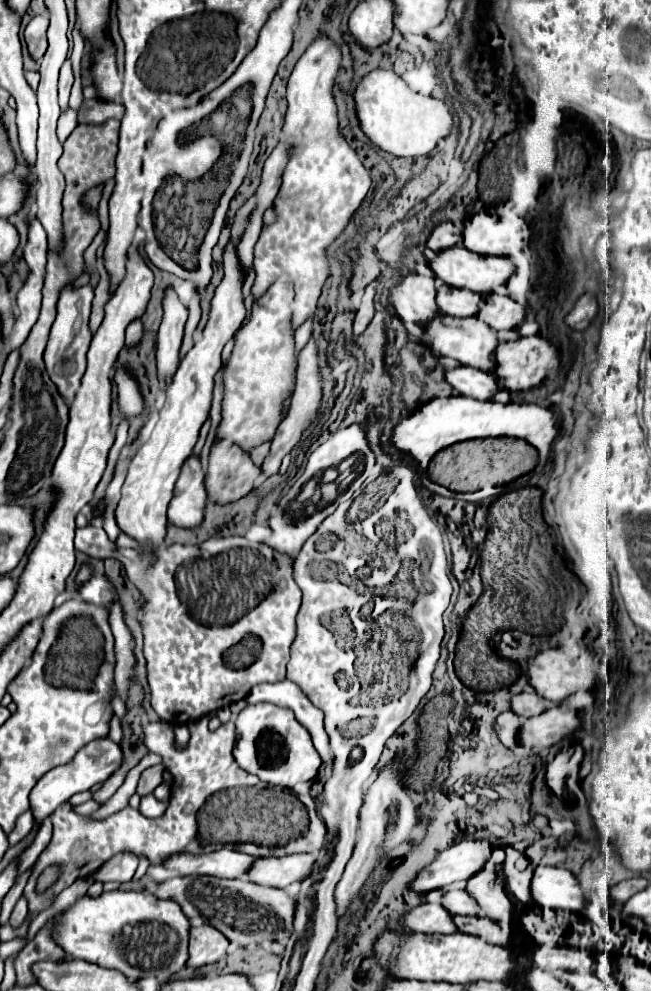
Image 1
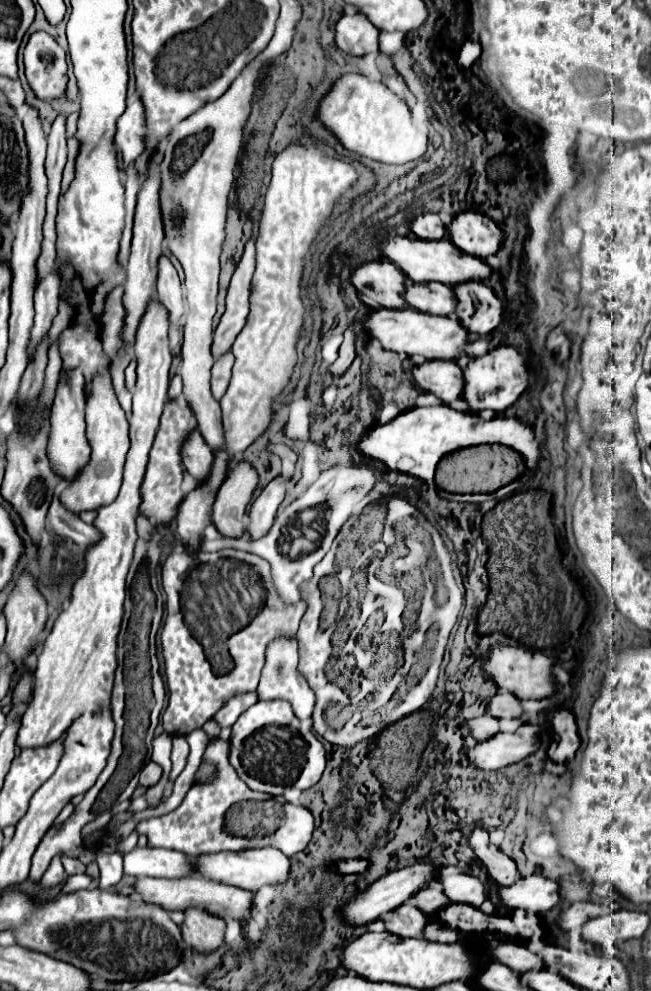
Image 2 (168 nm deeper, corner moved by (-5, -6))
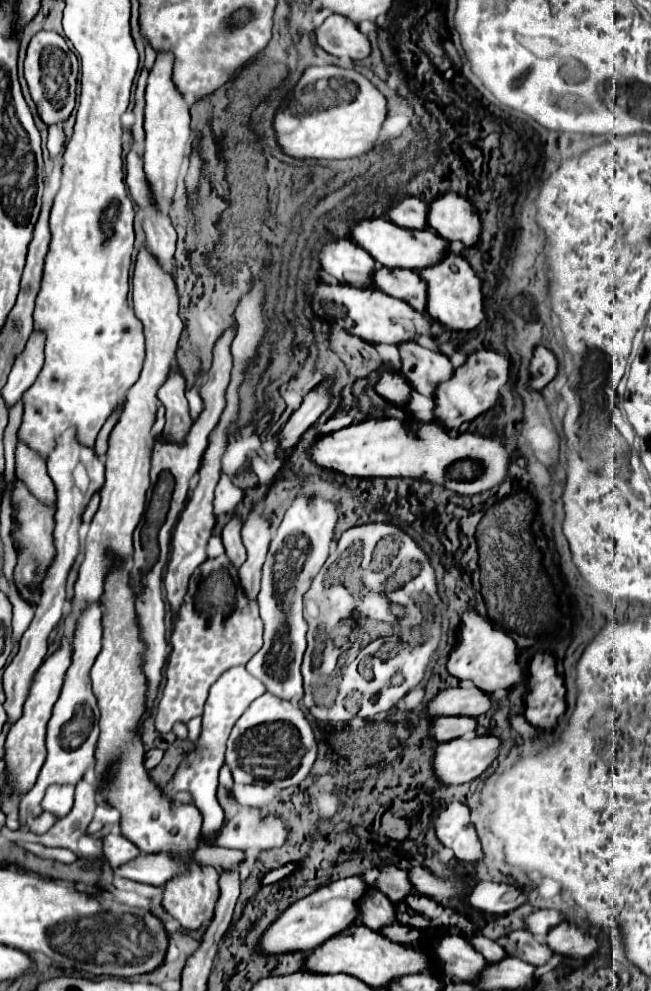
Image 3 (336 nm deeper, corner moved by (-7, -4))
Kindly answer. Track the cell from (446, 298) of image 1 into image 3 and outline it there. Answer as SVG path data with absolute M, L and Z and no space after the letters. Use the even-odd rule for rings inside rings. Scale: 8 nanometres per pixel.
M379 268L375 272L375 284L381 292L405 300L409 306L413 306L419 312L425 312L425 282L421 282L421 274L413 270L391 270L391 268Z

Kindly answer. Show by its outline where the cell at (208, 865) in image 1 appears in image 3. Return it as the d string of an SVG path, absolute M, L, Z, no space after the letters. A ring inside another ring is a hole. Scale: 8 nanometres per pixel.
M113 828L105 838L103 838L103 858L111 866L119 866L121 862L129 862L129 858L141 856L141 850L133 846L127 838L121 838L117 828Z

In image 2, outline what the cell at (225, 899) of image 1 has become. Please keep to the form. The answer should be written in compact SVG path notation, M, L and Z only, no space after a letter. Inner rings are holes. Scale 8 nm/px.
M197 874L183 876L183 878L137 878L133 888L135 892L141 894L141 898L147 904L157 904L165 910L183 912L183 908L191 908L191 904L203 904L203 908L211 908L211 912L219 912L219 916L231 916L243 920L243 910L251 906L251 894L247 890L227 886L227 884L217 884Z

